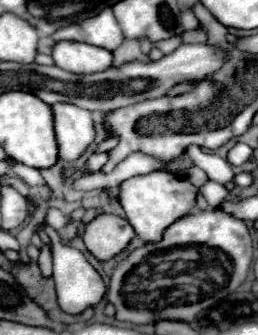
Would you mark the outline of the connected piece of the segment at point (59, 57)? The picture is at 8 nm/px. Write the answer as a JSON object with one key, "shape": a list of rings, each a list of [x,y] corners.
{"shape":[[[60,41],[54,47],[54,63],[70,73],[86,75],[86,73],[100,73],[108,67],[114,67],[112,53],[94,47],[88,43],[74,43],[74,41]]]}

